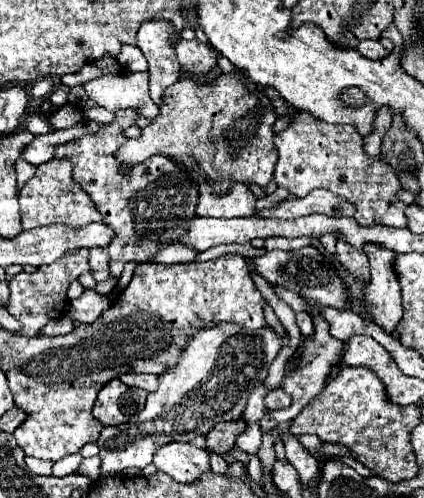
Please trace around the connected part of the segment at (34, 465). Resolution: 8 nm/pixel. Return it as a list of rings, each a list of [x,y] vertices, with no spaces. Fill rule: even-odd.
[[[26,456],[26,466],[30,468],[32,474],[50,476],[50,474],[52,474],[54,462],[50,462],[50,460],[38,460],[38,458],[32,458],[32,456]]]

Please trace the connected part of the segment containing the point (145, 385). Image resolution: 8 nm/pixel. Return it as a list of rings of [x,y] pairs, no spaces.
[[[122,374],[120,380],[128,386],[136,386],[146,392],[154,392],[158,386],[158,376],[154,374]]]

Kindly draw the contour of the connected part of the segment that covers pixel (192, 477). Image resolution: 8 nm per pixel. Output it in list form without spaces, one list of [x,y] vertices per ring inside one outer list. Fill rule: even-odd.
[[[172,442],[156,450],[154,464],[178,482],[198,482],[204,472],[212,472],[208,454],[186,442]]]

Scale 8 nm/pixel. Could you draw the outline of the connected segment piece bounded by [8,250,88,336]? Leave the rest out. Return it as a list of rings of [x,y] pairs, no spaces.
[[[78,250],[74,254],[66,254],[64,258],[56,260],[54,264],[40,266],[34,274],[20,272],[18,276],[12,278],[10,282],[10,302],[8,302],[8,312],[24,324],[24,330],[20,334],[24,336],[38,336],[40,328],[52,320],[60,318],[64,314],[64,308],[68,304],[68,286],[78,280],[82,272],[88,272],[88,250]]]

